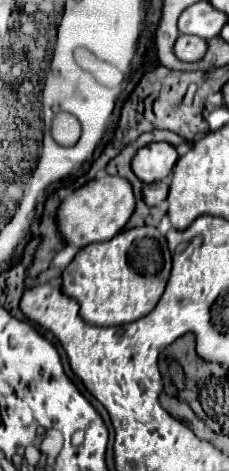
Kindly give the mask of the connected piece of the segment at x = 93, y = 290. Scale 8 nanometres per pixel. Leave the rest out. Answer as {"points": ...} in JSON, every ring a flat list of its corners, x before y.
{"points":[[154,226,122,230,106,242,82,248,62,270,62,294,80,304,80,316,94,326,128,324,146,316,158,304,168,276,170,252,166,238]]}

